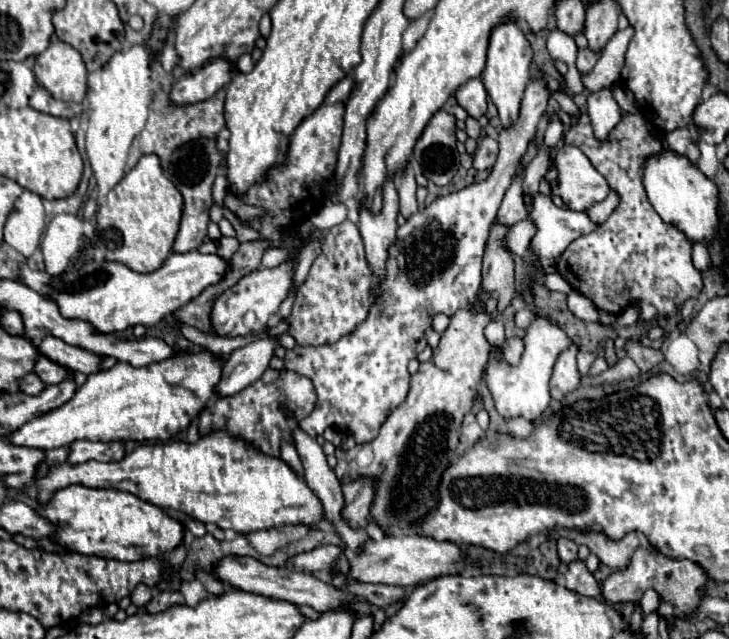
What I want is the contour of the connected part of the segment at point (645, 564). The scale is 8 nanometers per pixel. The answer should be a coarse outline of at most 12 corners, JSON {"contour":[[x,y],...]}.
{"contour":[[639,546],[601,584],[609,604],[639,602],[647,588],[689,614],[707,576],[695,562]]}

